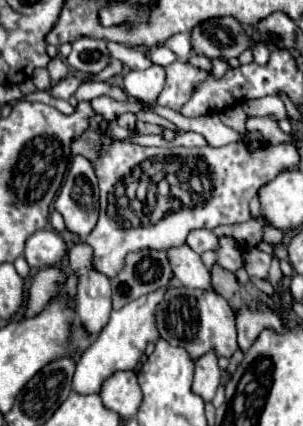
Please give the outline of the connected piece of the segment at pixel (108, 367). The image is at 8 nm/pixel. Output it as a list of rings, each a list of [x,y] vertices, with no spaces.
[[[160,288],[160,292],[140,296],[132,302],[128,302],[126,306],[122,306],[120,310],[112,310],[108,324],[102,328],[98,338],[78,360],[78,368],[76,368],[74,384],[72,384],[72,388],[76,392],[80,392],[80,394],[100,392],[102,382],[110,374],[114,374],[118,370],[134,370],[138,366],[148,342],[154,342],[160,338],[160,334],[156,332],[156,308],[158,308],[160,300],[164,298],[164,292],[168,292],[168,288]]]

